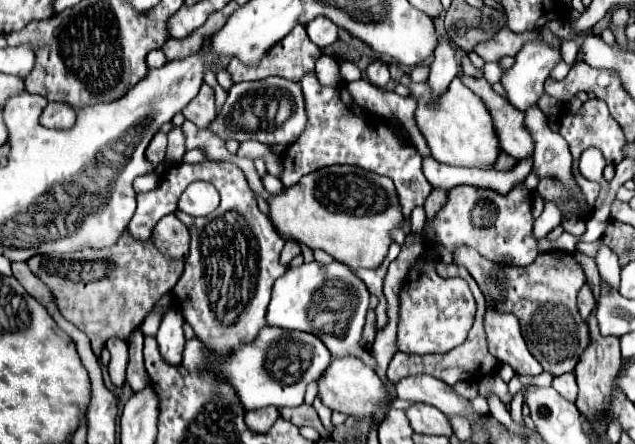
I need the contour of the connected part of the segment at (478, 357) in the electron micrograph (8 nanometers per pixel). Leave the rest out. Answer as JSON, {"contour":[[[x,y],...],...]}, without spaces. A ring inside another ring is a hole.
{"contour":[[[437,264],[437,274],[439,274],[439,276],[443,276],[443,278],[459,276],[459,278],[462,278],[468,283],[476,302],[473,328],[469,330],[467,340],[465,340],[459,348],[449,350],[447,354],[425,354],[425,356],[419,356],[419,354],[405,354],[405,352],[397,352],[397,354],[393,356],[393,360],[389,362],[389,370],[387,370],[387,378],[389,378],[393,384],[395,384],[395,382],[399,382],[401,378],[409,376],[409,374],[429,374],[429,376],[433,376],[433,378],[443,380],[445,384],[455,384],[455,382],[461,382],[461,380],[465,380],[465,382],[477,382],[477,380],[479,380],[479,378],[483,378],[483,376],[495,374],[495,372],[497,372],[497,368],[499,368],[499,360],[497,360],[497,358],[493,358],[493,356],[489,354],[488,346],[483,342],[483,333],[485,333],[483,320],[486,311],[486,303],[478,284],[465,268],[455,266],[455,264],[451,264],[451,266]]]}

